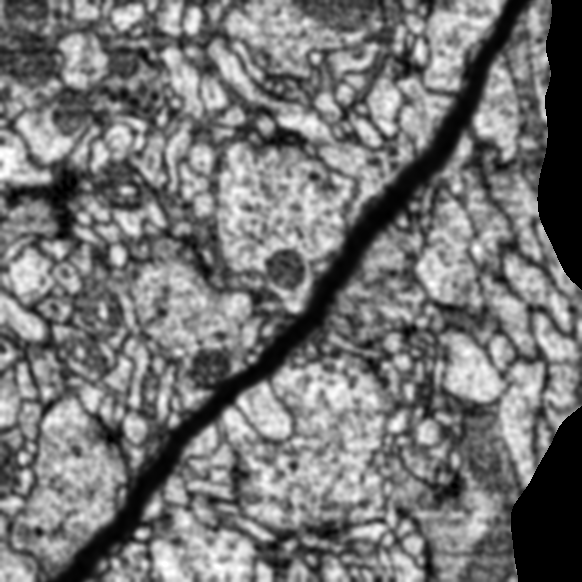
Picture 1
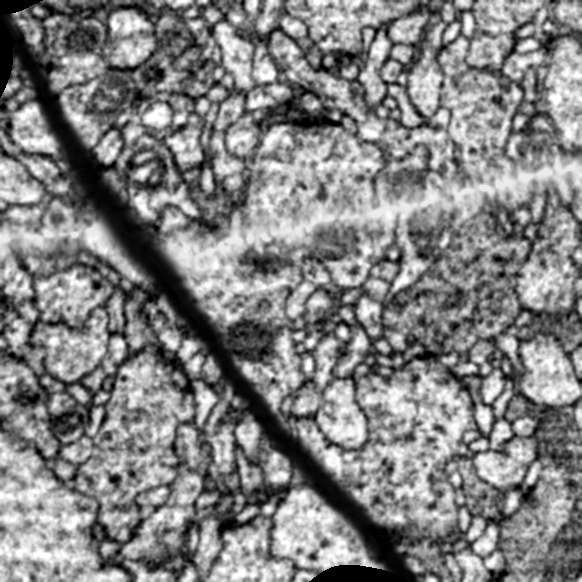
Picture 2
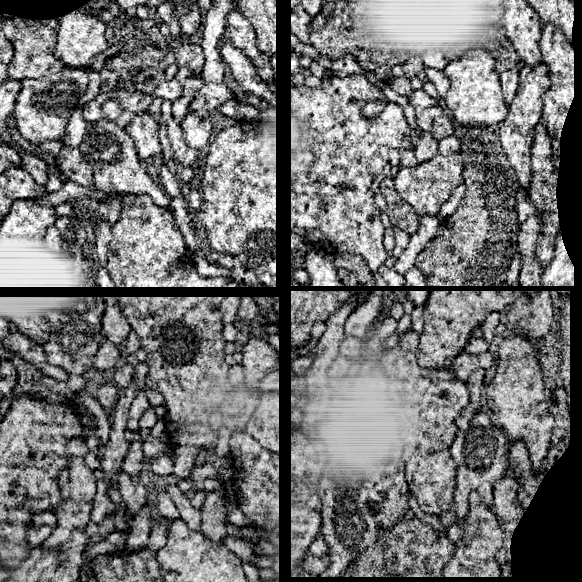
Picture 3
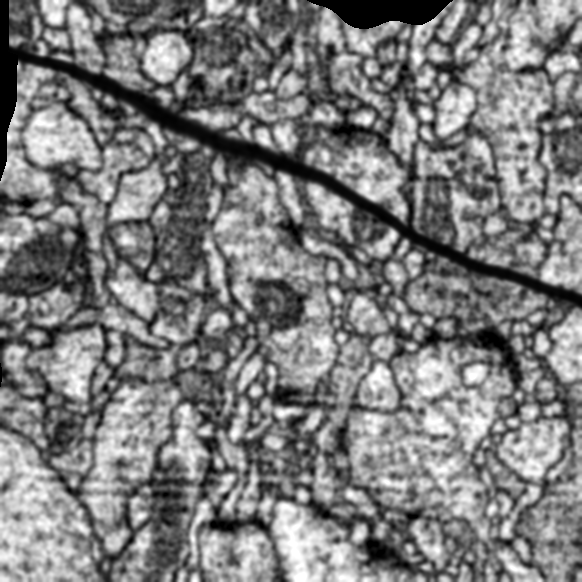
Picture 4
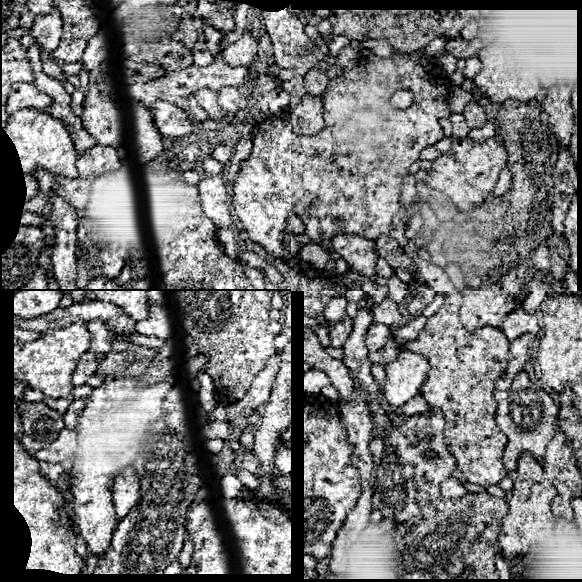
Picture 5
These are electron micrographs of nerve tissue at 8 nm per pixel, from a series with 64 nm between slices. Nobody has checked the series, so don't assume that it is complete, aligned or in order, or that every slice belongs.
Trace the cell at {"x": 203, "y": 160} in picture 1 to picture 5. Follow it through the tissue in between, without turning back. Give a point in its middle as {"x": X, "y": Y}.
{"x": 230, "y": 101}

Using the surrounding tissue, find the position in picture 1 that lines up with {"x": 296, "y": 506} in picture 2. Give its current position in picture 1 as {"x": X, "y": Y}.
{"x": 176, "y": 532}

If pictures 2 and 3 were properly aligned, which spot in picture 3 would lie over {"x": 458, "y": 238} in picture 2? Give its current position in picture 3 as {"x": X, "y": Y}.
{"x": 383, "y": 539}

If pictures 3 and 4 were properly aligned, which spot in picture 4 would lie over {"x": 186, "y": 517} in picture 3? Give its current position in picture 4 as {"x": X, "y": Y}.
{"x": 293, "y": 489}

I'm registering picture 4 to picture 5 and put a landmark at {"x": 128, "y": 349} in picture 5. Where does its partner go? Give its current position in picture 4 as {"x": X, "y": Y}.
{"x": 143, "y": 358}

